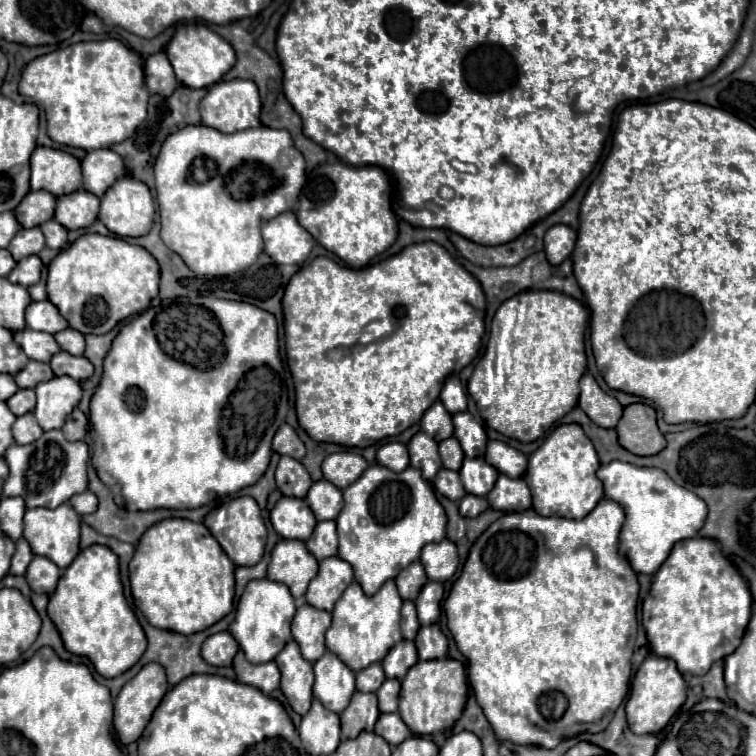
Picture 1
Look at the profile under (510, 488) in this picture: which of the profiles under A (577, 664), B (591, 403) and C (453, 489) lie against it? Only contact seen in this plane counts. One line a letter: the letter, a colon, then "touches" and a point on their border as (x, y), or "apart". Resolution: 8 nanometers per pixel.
A: touches (516, 511)
B: apart
C: apart

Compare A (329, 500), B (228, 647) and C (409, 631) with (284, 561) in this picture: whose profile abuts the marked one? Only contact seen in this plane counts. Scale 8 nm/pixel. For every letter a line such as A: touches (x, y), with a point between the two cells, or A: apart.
A: apart
B: apart
C: apart

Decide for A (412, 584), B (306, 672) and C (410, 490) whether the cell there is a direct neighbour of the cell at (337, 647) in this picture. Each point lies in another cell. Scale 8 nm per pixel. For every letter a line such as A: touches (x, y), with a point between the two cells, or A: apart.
A: touches (398, 591)
B: apart
C: touches (375, 592)

